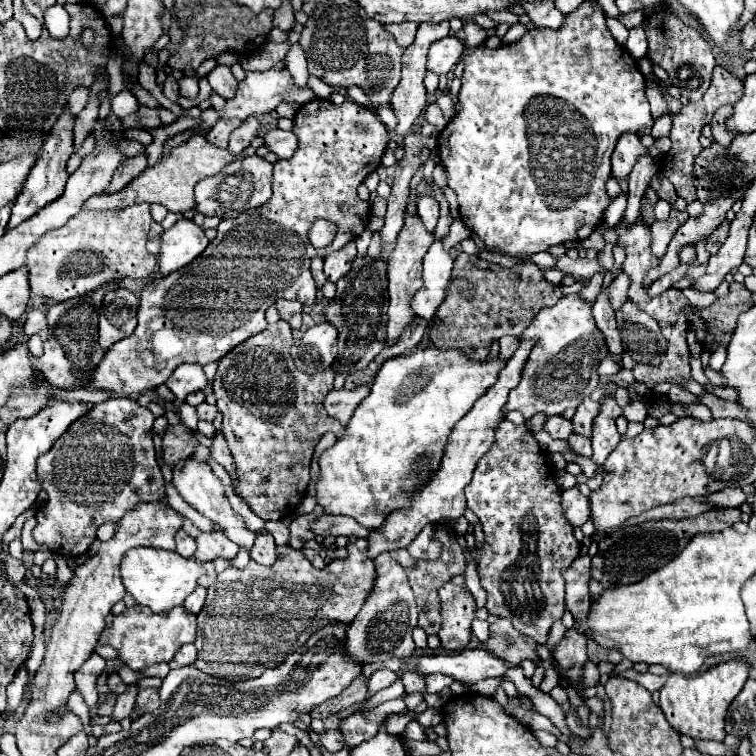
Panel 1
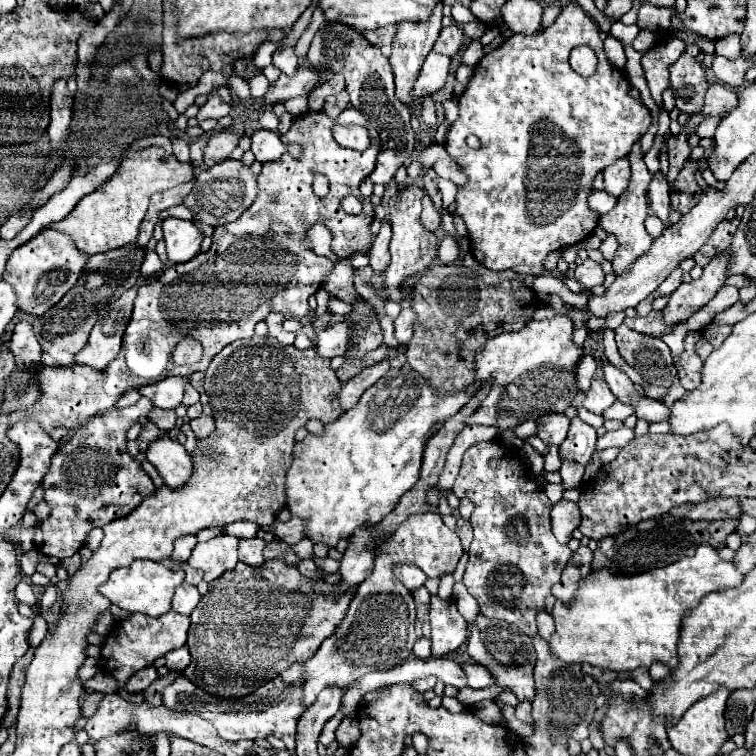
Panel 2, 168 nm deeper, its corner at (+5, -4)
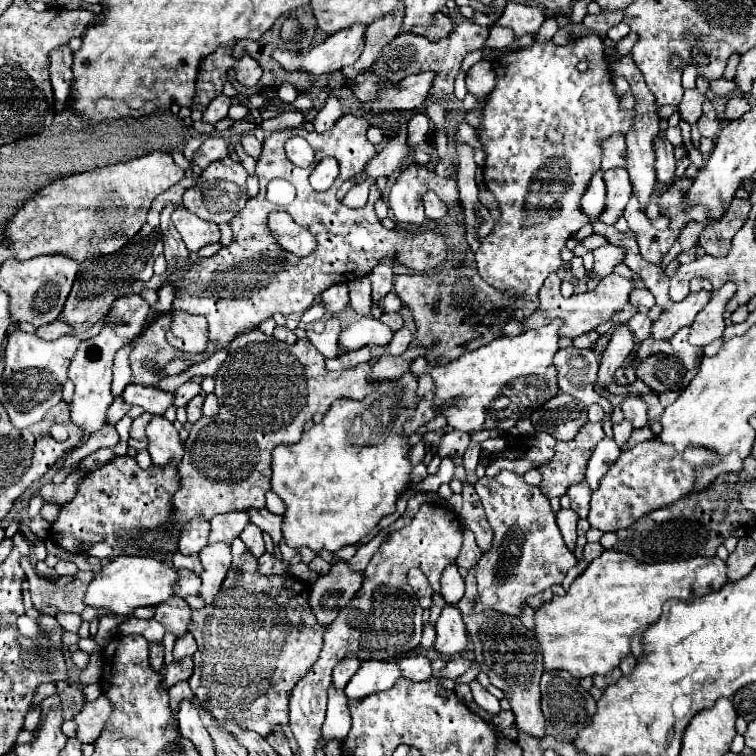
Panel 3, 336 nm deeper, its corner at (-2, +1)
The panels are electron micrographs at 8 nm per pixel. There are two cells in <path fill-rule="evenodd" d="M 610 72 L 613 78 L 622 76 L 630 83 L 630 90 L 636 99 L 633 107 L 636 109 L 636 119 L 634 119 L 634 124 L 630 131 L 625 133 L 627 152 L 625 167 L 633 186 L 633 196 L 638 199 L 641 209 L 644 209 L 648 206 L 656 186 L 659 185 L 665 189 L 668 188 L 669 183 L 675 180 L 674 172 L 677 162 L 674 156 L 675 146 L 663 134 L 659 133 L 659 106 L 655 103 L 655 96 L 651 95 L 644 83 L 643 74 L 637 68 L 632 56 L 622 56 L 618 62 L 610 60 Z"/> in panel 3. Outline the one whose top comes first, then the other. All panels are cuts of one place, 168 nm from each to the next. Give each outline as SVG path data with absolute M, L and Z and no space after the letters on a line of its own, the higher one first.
M631 55L622 56L618 62L610 60L610 72L613 78L622 76L630 83L630 90L636 99L635 106L633 107L636 109L636 119L634 119L634 124L632 125L632 128L630 128L630 131L625 133L627 152L625 167L633 186L633 196L638 199L641 209L644 209L648 206L648 203L651 200L650 197L656 186L658 186L655 168L656 151L654 148L654 140L659 134L659 106L655 103L655 96L651 95L651 92L644 83L643 74L637 68Z
M659 133L654 140L654 148L656 151L655 168L657 183L665 189L668 188L669 183L675 180L674 172L677 162L674 156L675 146L663 134Z

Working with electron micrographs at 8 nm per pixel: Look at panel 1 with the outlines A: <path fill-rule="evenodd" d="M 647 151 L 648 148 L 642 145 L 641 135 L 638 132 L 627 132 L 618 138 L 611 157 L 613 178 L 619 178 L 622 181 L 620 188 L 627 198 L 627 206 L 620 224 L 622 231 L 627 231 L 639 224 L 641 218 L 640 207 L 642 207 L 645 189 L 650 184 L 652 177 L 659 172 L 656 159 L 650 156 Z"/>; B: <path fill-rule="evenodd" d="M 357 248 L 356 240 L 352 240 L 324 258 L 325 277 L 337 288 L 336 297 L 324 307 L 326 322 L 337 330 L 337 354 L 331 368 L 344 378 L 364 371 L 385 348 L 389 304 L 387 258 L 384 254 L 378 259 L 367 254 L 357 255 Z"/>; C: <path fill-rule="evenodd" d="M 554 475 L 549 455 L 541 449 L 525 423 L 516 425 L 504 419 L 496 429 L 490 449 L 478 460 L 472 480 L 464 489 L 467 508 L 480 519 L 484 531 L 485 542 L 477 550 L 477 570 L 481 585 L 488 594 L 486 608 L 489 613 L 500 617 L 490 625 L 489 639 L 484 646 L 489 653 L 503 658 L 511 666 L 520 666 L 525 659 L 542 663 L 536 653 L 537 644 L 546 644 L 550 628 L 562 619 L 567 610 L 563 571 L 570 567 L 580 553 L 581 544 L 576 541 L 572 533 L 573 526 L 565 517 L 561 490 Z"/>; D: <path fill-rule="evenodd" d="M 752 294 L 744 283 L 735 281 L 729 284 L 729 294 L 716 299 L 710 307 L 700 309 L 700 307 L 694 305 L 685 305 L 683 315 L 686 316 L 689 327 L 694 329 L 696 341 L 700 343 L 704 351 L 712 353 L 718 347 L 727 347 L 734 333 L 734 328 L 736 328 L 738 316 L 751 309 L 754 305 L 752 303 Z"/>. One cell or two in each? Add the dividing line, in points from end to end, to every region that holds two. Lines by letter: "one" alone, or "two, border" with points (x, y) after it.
A: two, border (647, 152), (633, 164), (625, 178), (627, 184), (625, 193)
B: two, border (357, 255), (350, 262), (347, 271), (334, 283)
C: two, border (500, 618), (504, 617), (507, 619), (517, 630), (527, 634), (536, 644)
D: one

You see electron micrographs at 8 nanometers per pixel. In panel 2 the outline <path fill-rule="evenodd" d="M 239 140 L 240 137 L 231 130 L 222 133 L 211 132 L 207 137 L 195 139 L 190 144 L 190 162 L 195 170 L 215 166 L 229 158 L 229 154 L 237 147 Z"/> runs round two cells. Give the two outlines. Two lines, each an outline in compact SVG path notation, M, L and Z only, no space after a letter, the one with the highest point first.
M231 130L222 133L211 132L207 135L205 150L203 150L204 167L215 166L220 161L228 159L231 151L237 147L239 140L240 137Z
M206 137L195 139L194 142L190 144L191 151L191 160L192 166L194 166L195 170L201 169L204 167L203 163L203 150L205 150L206 146Z

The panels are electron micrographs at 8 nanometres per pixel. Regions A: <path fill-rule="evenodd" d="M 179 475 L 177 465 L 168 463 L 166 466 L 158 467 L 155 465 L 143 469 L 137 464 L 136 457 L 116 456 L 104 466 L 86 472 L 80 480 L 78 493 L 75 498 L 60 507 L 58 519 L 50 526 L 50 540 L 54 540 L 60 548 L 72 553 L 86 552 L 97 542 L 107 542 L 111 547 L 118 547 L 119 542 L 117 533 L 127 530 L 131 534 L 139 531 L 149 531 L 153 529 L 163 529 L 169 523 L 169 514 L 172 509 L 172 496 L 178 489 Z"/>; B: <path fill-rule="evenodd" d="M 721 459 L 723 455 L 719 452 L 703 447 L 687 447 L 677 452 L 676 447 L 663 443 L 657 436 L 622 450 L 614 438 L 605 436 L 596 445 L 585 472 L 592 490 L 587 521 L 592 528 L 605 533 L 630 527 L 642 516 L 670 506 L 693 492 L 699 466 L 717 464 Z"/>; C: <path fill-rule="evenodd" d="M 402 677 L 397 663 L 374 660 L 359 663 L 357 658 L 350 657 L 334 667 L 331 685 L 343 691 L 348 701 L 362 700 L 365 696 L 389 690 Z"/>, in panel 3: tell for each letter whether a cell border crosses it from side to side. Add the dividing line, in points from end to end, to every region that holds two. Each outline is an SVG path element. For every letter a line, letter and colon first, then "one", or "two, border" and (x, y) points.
A: one
B: two, border (622, 450), (599, 480), (596, 489), (592, 491)
C: two, border (360, 663), (347, 681), (343, 691)

